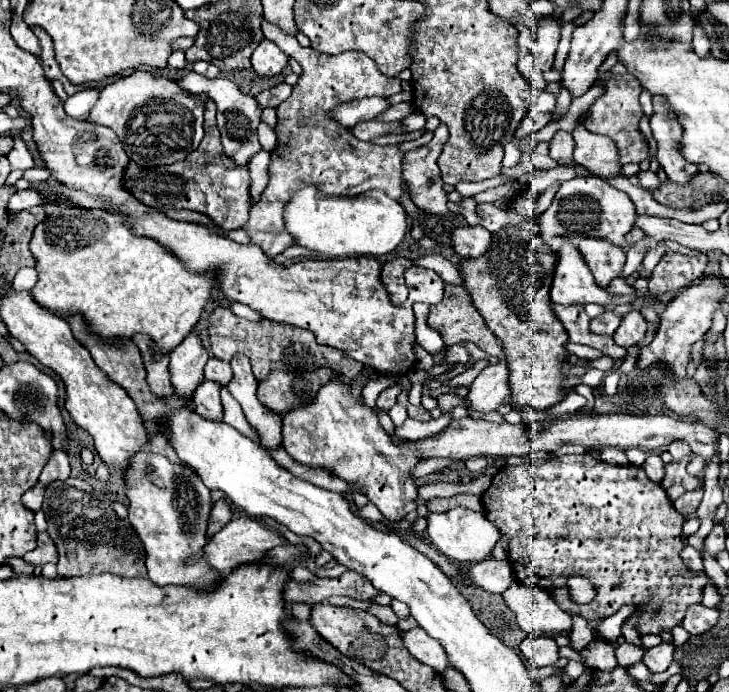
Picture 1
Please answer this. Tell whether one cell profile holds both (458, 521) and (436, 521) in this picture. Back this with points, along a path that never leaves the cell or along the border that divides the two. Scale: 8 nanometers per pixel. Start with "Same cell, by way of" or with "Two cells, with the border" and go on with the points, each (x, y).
Same cell, by way of (447, 525)

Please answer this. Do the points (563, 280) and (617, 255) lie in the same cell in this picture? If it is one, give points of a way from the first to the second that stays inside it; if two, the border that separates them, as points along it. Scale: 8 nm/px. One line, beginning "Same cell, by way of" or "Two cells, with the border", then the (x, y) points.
Two cells, with the border (577, 248), (581, 256), (584, 256), (585, 264), (588, 264), (596, 283), (601, 288), (607, 290)

